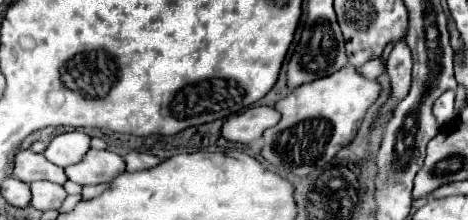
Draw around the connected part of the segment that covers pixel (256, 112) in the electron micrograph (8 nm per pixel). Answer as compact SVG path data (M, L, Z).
M249 107L243 113L229 117L221 127L221 135L233 143L251 143L277 121L279 115L273 107Z

